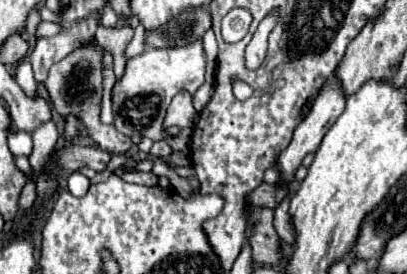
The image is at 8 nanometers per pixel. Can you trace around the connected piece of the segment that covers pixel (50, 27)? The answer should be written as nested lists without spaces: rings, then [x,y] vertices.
[[[41,22],[37,28],[36,36],[38,38],[50,37],[53,34],[59,34],[59,32],[63,32],[63,28],[59,24],[55,24],[55,22]]]

